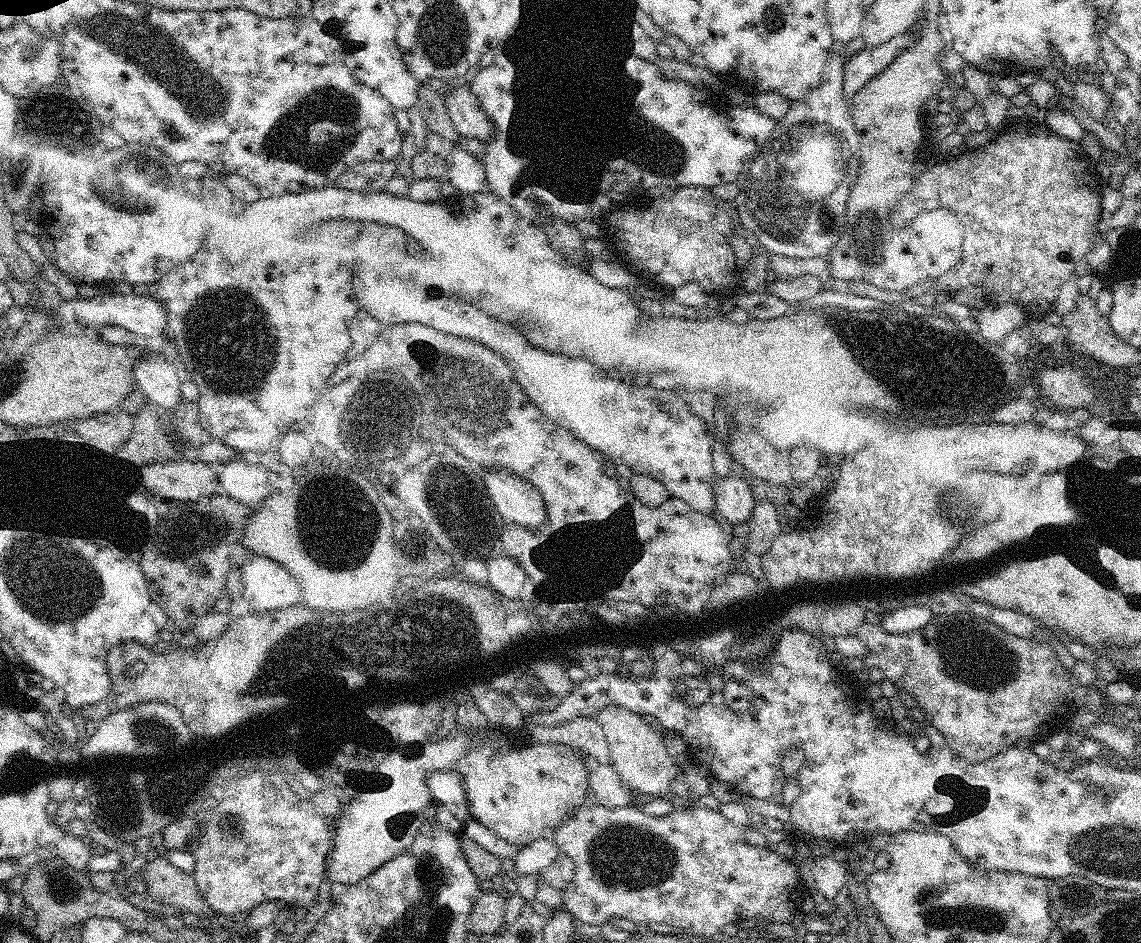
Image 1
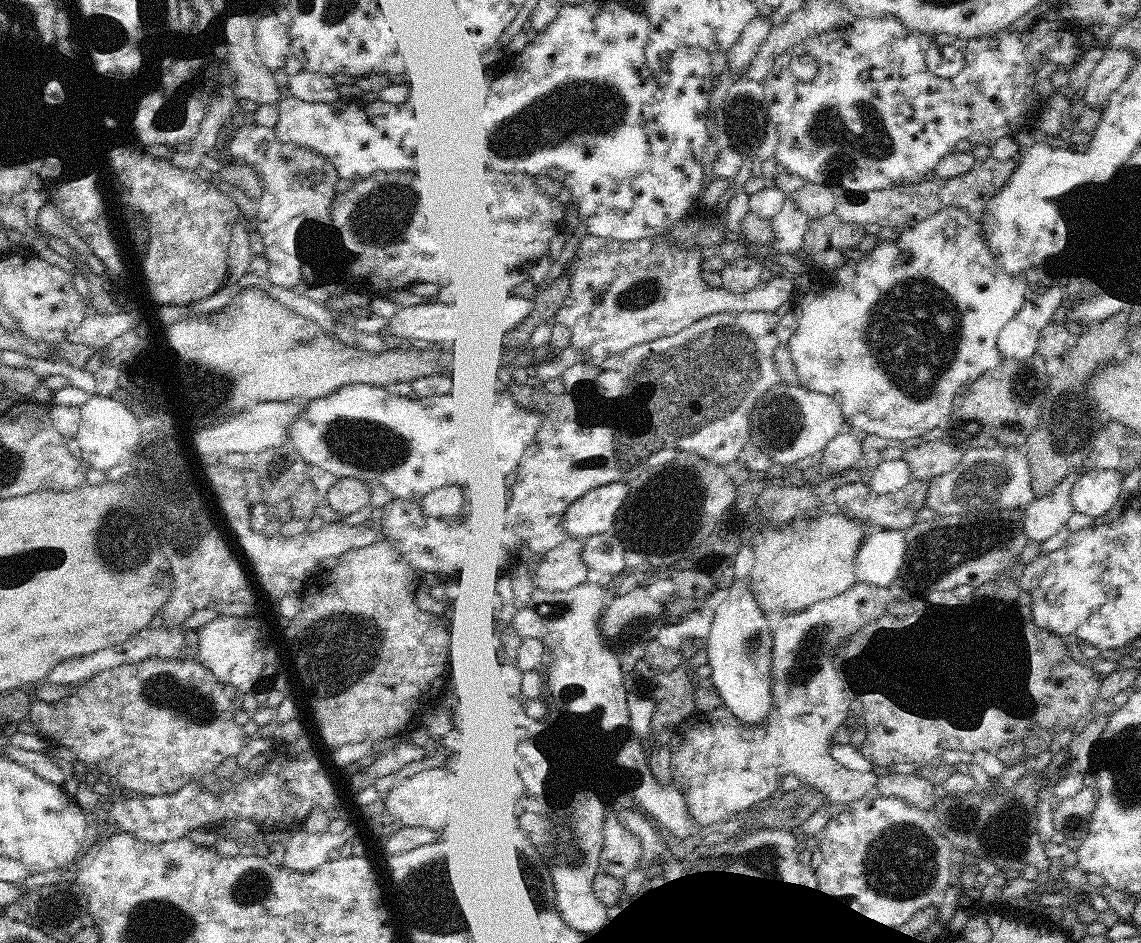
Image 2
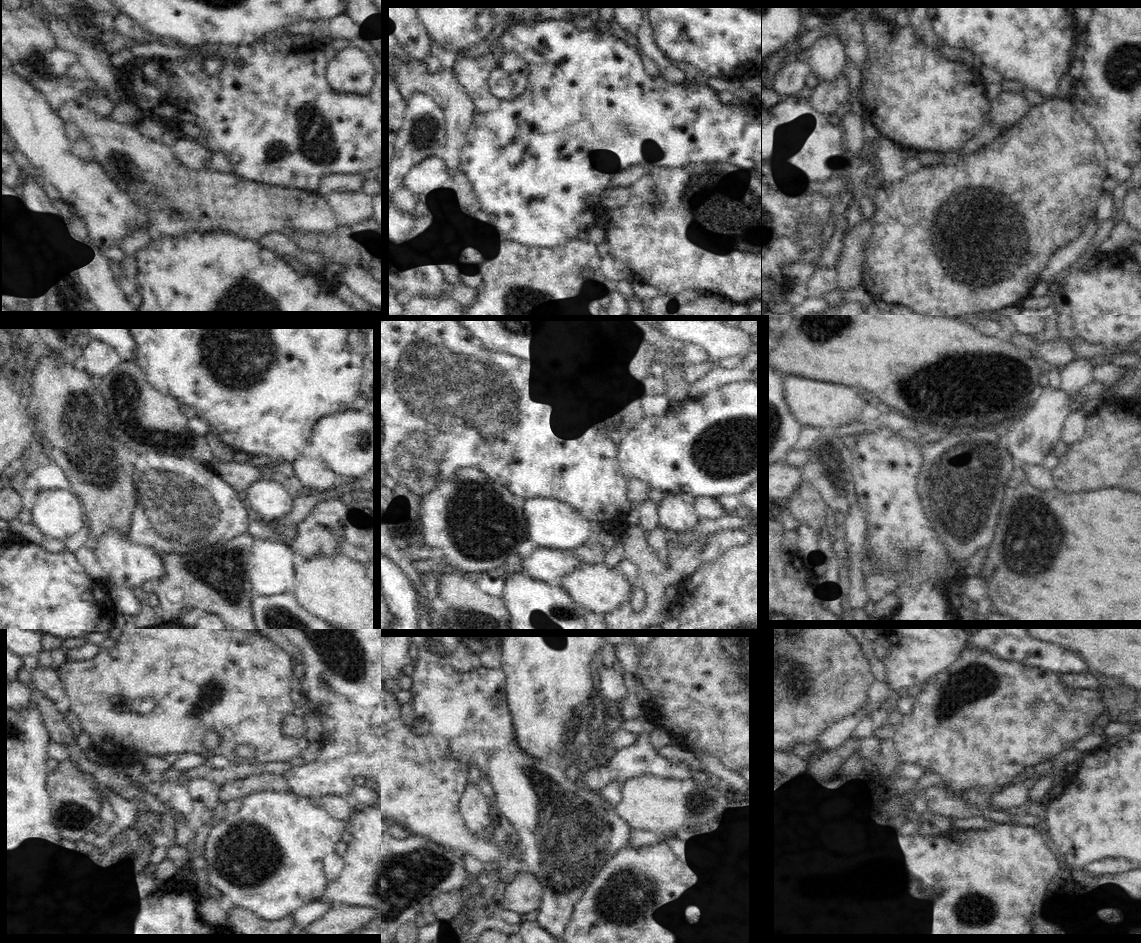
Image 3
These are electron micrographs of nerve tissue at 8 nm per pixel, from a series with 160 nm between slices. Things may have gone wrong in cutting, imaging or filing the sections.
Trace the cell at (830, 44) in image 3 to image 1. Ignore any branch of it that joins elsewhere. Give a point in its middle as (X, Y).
(844, 9)

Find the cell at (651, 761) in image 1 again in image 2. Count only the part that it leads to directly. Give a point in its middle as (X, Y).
(431, 798)

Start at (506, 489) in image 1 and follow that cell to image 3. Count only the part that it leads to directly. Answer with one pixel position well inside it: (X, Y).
(551, 524)

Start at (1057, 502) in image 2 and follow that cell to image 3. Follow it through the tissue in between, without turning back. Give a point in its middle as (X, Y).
(128, 564)

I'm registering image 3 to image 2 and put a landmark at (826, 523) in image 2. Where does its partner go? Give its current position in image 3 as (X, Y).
(318, 538)

